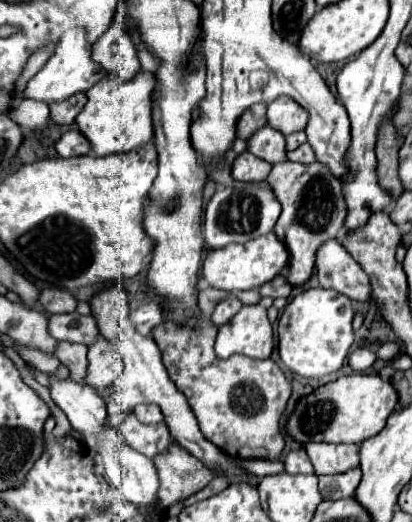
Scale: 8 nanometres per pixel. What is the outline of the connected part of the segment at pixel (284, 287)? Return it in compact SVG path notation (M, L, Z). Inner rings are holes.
M282 276L272 278L266 282L266 286L260 286L260 296L270 296L270 298L288 298L292 294L292 288L288 282L284 282Z

